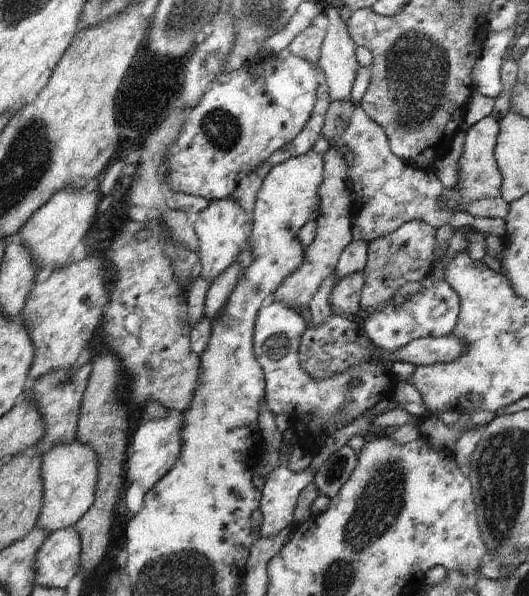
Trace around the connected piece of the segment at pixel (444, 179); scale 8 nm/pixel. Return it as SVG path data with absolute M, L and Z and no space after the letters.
M457 131L451 139L449 151L445 153L445 157L437 159L433 162L431 171L441 181L445 189L453 189L459 181L459 158L461 151L464 149L465 132Z

